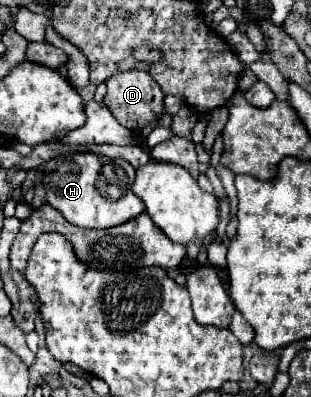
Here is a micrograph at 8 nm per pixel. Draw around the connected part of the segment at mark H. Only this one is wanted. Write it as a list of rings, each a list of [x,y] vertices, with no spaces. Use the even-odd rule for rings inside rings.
[[[74,152],[60,154],[44,166],[44,190],[46,202],[62,212],[62,216],[80,228],[112,228],[128,222],[144,212],[144,202],[132,192],[136,170],[122,158],[108,158],[100,154]],[[102,176],[102,190],[100,190]]]

